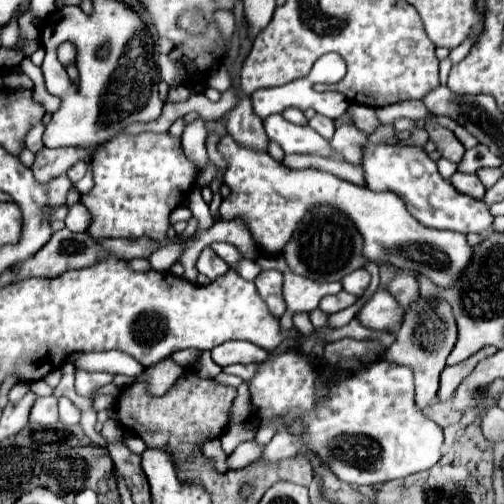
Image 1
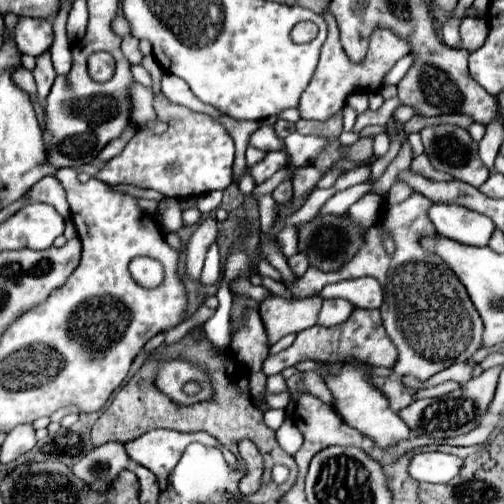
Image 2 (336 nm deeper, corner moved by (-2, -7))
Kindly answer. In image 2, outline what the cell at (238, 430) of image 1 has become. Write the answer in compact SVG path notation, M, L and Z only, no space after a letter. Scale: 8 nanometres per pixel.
M288 390L277 393L270 394L266 398L267 404L269 404L271 409L286 409L290 401L290 392Z

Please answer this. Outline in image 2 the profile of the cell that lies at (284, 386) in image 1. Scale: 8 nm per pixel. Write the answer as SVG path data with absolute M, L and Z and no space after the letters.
M421 452L413 456L409 464L409 474L417 482L429 482L429 484L447 484L447 480L453 480L463 466L463 458L457 458L453 454L445 452Z

